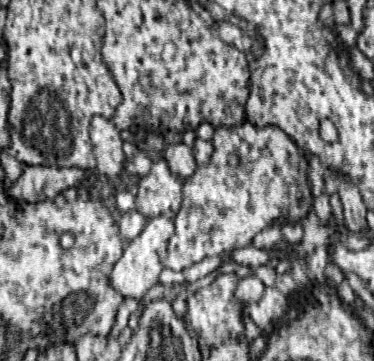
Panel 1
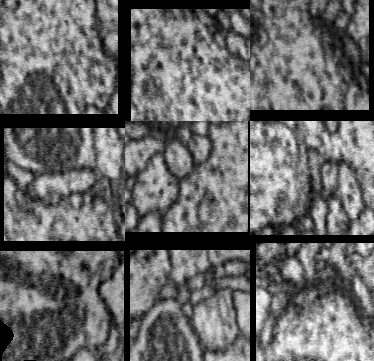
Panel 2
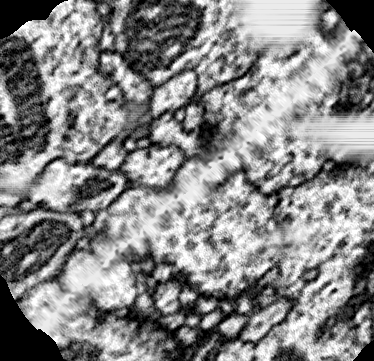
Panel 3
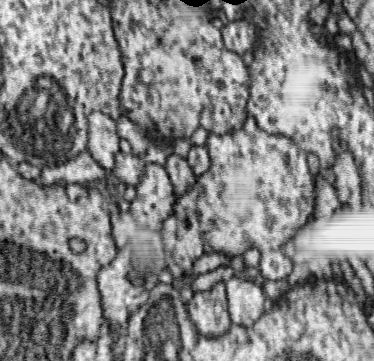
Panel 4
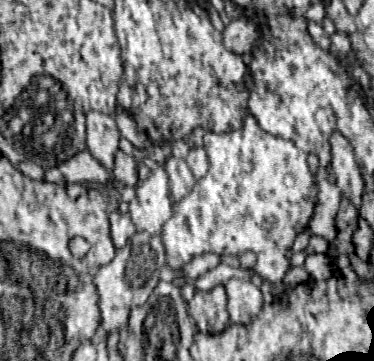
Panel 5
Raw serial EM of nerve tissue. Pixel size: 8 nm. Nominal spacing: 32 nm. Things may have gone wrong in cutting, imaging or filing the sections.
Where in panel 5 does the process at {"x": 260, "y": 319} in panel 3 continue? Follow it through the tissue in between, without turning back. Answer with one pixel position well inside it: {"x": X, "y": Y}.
{"x": 344, "y": 165}

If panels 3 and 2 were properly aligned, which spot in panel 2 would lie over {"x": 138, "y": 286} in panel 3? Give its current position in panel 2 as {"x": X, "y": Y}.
{"x": 260, "y": 285}

